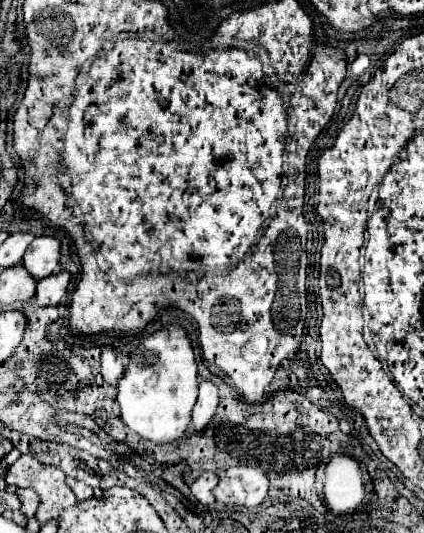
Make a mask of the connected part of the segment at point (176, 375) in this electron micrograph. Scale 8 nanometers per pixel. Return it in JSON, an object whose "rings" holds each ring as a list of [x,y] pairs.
{"rings":[[[172,325],[146,337],[132,353],[126,373],[120,351],[108,347],[102,349],[102,377],[114,387],[120,381],[116,397],[120,405],[120,417],[130,431],[138,433],[142,439],[158,445],[174,443],[188,429],[190,413],[198,397],[198,381],[194,351],[182,327]]]}

